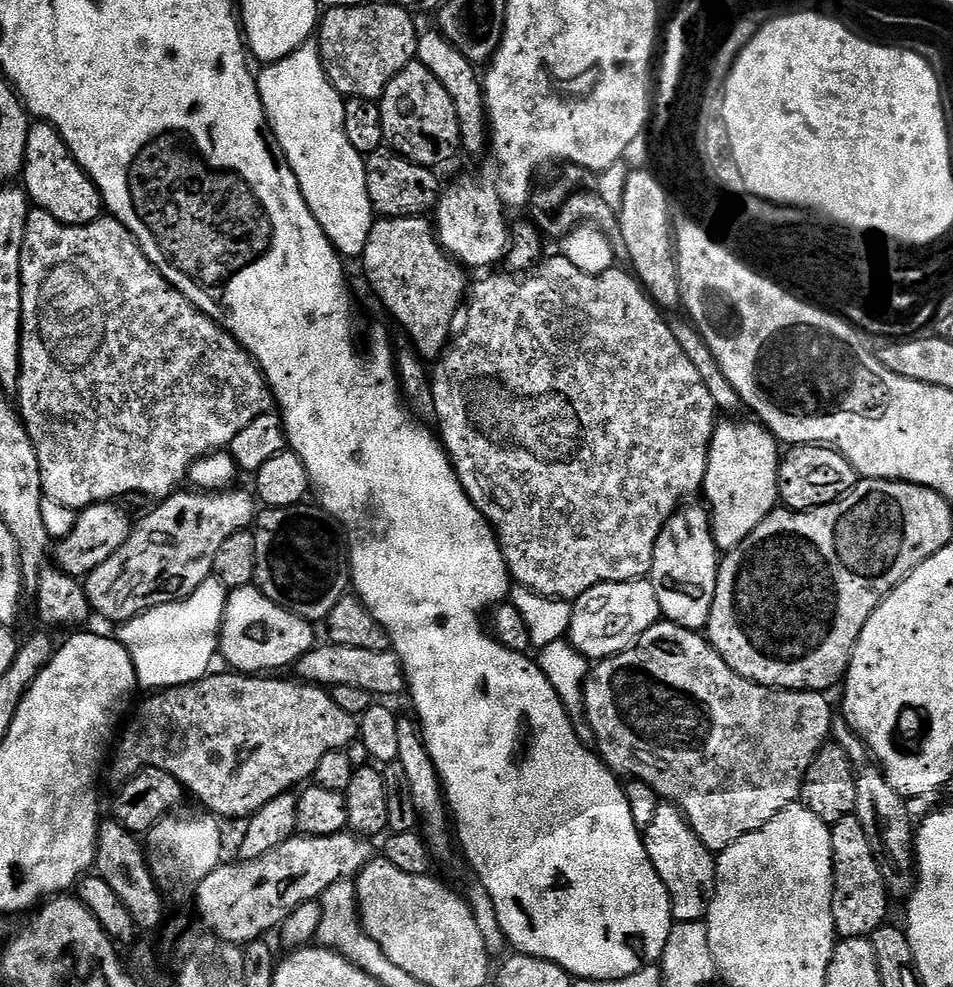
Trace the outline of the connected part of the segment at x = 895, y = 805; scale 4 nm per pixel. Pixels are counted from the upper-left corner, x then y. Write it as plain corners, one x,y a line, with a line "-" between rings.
843,718
833,719
831,739
846,750
846,758
856,768
856,781
858,782
858,802
854,815
862,822
862,826
873,831
872,847
876,849
876,861
884,875
884,884
888,888
889,897
907,898
916,888
916,849
914,847
914,820
908,813
909,801
899,796
884,777
884,770
868,751
864,739
853,730
848,721

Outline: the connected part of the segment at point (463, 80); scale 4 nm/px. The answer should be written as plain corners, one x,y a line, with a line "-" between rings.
439,30
419,33
416,42
416,60
422,66
426,66
426,70
430,70
430,74
434,74
434,78
438,78
442,86
446,86
446,94
454,98
454,110
460,123
461,145
472,152
480,152
484,146
486,148
490,140
488,109
484,107
484,85
477,65
471,64

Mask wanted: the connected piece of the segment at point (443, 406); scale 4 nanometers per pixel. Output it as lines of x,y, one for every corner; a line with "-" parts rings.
562,254
546,260
531,274
488,276
471,285
464,329
455,333
443,356
435,361
430,379
436,407
434,420
440,423
439,439
468,497
492,525
513,581
549,600
574,602
599,584
643,580
651,573
654,548
664,524
687,501
687,496
703,489
718,409
698,369
674,339
665,313
656,307
631,271
623,272
623,267
617,266
600,276
591,276
582,274

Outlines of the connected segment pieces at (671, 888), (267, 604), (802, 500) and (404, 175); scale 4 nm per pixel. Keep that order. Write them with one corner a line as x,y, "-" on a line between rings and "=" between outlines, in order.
662,802
658,806
658,814
643,833
643,838
650,862
668,891
673,921
682,923
703,921
707,917
708,907
716,892
717,857
705,846
702,838
698,838
698,834
675,804
=
255,586
234,588
228,593
224,621
220,627
219,655
229,669
240,674
272,674
275,668
295,665
317,643
309,621
270,602
=
798,444
783,453
778,470
780,504
794,512
808,512
823,504
833,504
856,487
858,477
854,466
836,451
822,444
=
385,146
374,150
364,162
366,170
366,194
370,194
373,213
377,217
389,220
401,220
418,216
427,217
435,213
440,203
442,183
431,168
415,164
404,156
399,156
391,148

